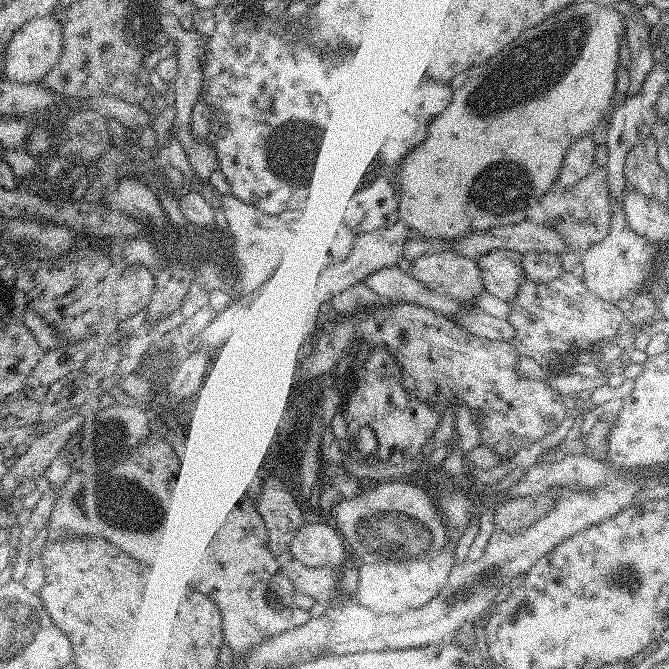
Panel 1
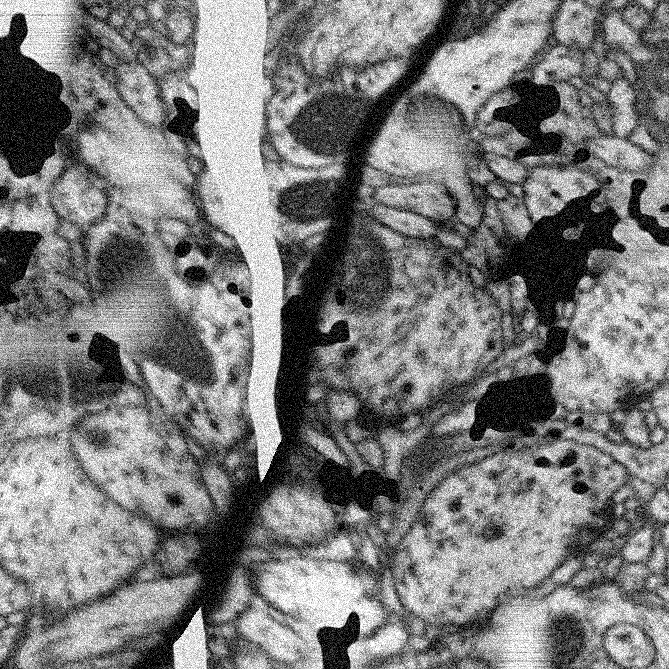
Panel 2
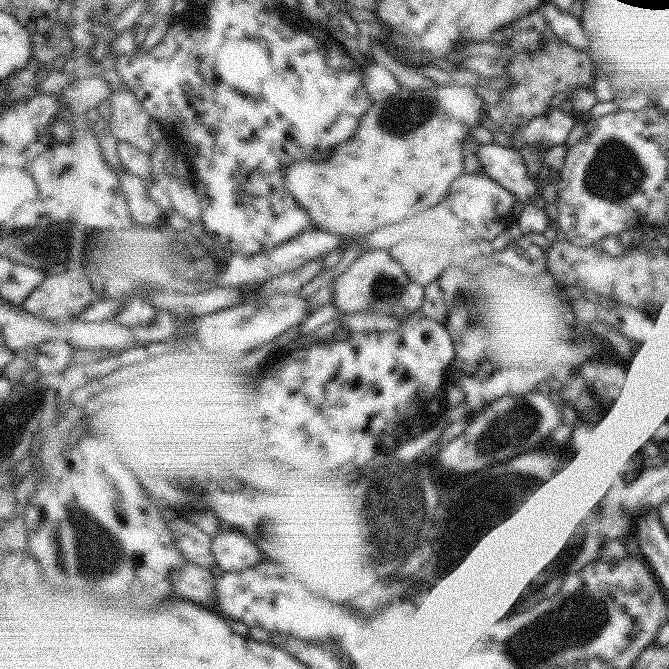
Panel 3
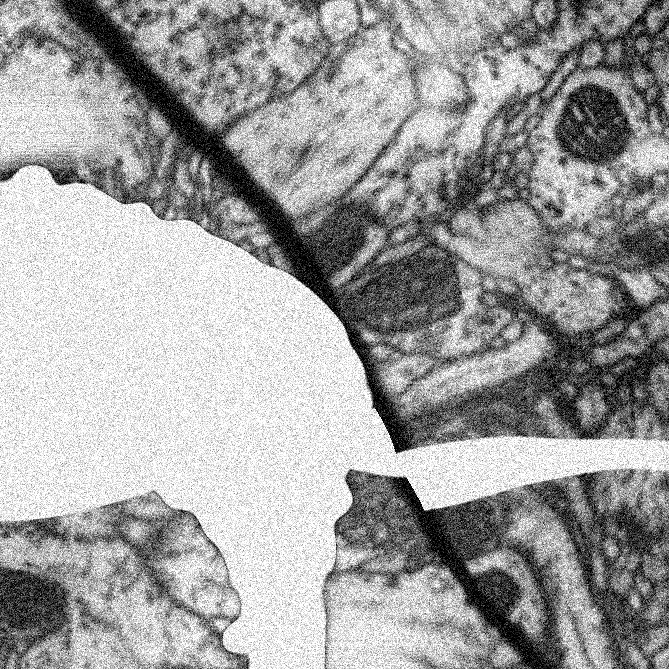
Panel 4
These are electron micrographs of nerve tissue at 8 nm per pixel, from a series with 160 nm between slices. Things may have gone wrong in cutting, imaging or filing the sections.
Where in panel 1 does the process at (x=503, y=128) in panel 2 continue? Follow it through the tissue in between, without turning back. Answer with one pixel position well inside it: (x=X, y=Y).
(x=581, y=161)

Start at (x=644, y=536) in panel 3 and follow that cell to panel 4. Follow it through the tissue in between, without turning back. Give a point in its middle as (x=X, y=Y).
(x=593, y=405)

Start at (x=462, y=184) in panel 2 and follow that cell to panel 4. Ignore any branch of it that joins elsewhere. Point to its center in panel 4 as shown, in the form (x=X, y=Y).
(x=325, y=259)

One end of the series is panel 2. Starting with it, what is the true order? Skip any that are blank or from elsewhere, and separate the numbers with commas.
2, 1, 3, 4

